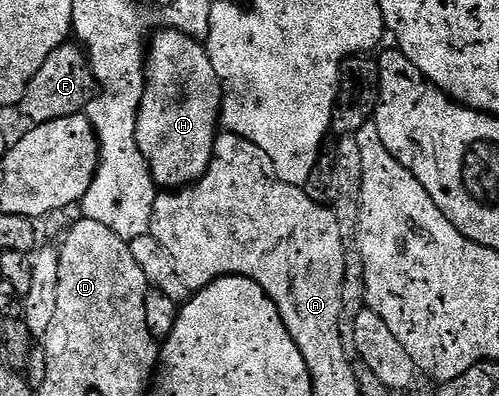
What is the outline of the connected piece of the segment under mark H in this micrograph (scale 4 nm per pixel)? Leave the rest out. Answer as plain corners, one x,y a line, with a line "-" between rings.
160,31
146,47
146,82
136,140
157,188
179,189
198,182
210,165
222,123
224,95
205,44
181,31

